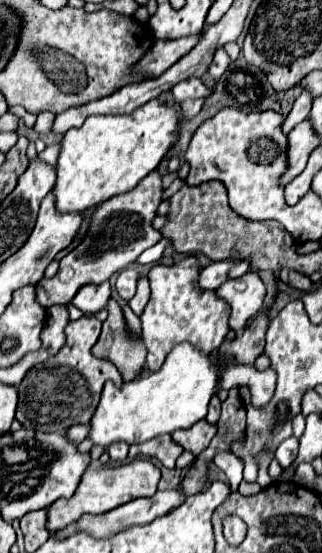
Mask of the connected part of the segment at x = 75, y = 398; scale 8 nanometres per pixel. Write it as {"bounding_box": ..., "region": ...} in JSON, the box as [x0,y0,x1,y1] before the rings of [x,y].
{"bounding_box":[17,317,123,433],"region":[[[81,317],[77,321],[71,321],[65,327],[65,347],[55,357],[49,357],[45,363],[35,365],[19,383],[17,421],[25,429],[53,433],[71,425],[89,423],[99,403],[103,383],[107,379],[113,379],[115,385],[123,385],[123,377],[117,367],[109,359],[99,359],[91,353],[91,347],[101,335],[101,325],[103,323],[95,317]]]}

